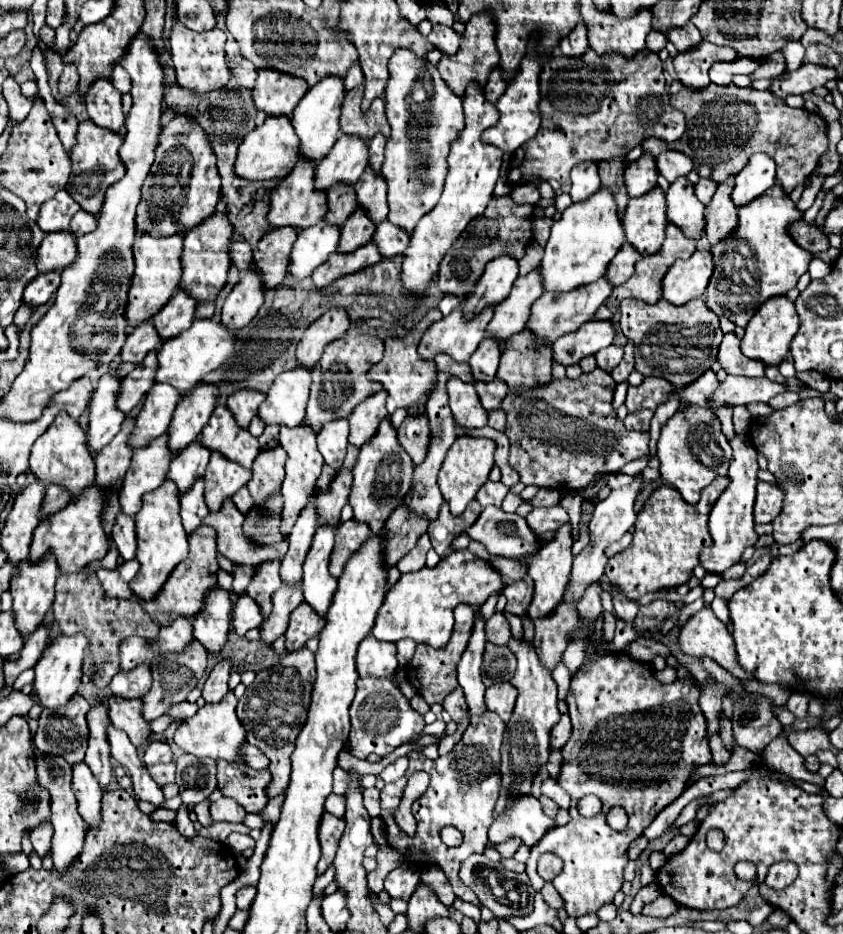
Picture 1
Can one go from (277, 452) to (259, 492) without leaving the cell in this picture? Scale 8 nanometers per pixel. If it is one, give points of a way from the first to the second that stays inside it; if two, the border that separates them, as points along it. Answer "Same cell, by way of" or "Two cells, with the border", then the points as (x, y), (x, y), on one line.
Same cell, by way of (277, 476)

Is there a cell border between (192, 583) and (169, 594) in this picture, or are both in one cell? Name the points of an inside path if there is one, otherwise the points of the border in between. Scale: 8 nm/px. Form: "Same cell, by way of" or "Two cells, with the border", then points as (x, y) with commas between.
Same cell, by way of (178, 586)

